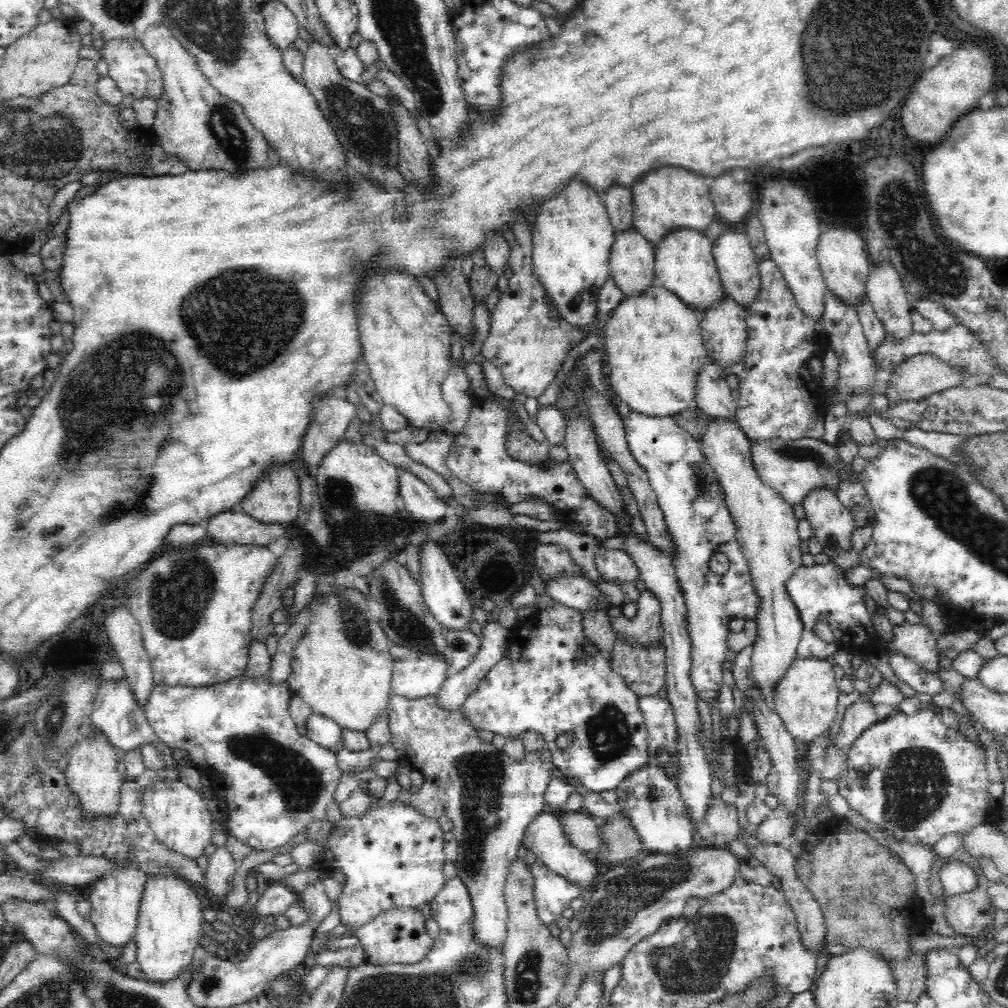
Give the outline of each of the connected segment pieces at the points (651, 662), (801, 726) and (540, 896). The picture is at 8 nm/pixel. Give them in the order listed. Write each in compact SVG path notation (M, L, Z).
M616 629L612 631L613 643L607 654L607 661L612 672L616 673L624 684L638 696L657 694L665 686L666 648L664 648L662 637L640 645L640 643L626 641L626 637L618 633Z
M796 654L785 668L771 690L770 701L794 739L810 743L830 729L838 704L839 689L836 683L835 672L826 659Z
M536 860L530 869L534 875L536 912L546 926L552 926L562 918L562 912L570 908L574 898L582 897L583 886L580 881L570 881L550 870L542 861Z

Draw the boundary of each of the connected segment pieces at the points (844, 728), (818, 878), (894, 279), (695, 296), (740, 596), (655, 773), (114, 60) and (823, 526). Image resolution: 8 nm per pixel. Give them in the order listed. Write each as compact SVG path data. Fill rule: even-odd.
M861 696L845 710L843 722L836 734L836 740L832 740L834 750L844 750L847 753L853 742L856 742L864 730L868 730L872 723L877 722L875 708L867 696Z
M834 817L820 824L817 834L809 836L795 859L794 868L797 880L812 894L822 911L829 944L843 944L848 950L859 946L870 947L884 953L896 975L898 1000L916 1002L926 992L928 951L914 954L912 936L930 931L930 919L926 917L918 896L916 877L906 863L900 861L890 849L878 844L878 840L866 830L856 828L848 820Z
M875 262L866 280L866 298L875 309L885 332L892 332L895 340L907 340L912 331L908 292L892 262Z
M688 227L672 229L653 242L654 286L662 286L679 296L699 314L708 310L718 300L726 298L715 260L711 242L704 232Z
M628 408L628 414L622 416L621 422L624 423L623 429L628 448L649 478L649 483L658 497L658 504L666 519L666 525L672 533L672 539L674 539L674 545L676 545L679 555L673 564L675 565L675 576L679 587L682 587L686 603L687 627L691 640L690 653L692 654L691 681L695 693L700 698L704 698L706 704L714 704L714 702L718 702L718 695L722 688L722 666L725 662L725 654L729 650L727 620L732 616L746 620L756 618L760 612L762 599L756 593L754 580L750 577L750 567L739 547L735 535L737 528L729 508L726 506L720 483L702 456L696 439L687 430L677 426L671 416L657 418ZM715 552L722 552L730 561L731 566L724 574L712 574L709 571L709 561Z
M648 763L630 772L615 790L618 795L618 807L630 818L646 852L672 854L694 849L695 828L688 823L686 807L677 784L666 778L664 771L654 763Z
M116 37L98 44L101 58L108 64L109 76L115 81L122 94L130 98L153 98L158 101L164 89L163 75L155 58L152 58L143 47L141 39L136 37Z
M824 483L812 487L801 502L806 519L830 561L852 549L852 534L856 529L850 510L838 500L836 493L836 489Z

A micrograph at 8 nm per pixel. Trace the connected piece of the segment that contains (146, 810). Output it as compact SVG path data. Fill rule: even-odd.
M180 780L160 781L144 789L142 815L152 833L166 847L191 859L198 859L208 844L216 839L213 831L214 817L208 810L207 802L199 790Z

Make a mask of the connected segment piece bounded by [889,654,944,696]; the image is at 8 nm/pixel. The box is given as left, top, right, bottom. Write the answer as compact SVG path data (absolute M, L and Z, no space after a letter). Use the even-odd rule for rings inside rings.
M902 654L890 656L889 665L895 676L908 684L908 686L911 686L918 693L924 692L934 696L944 690L938 673L932 674L924 670L907 656Z

